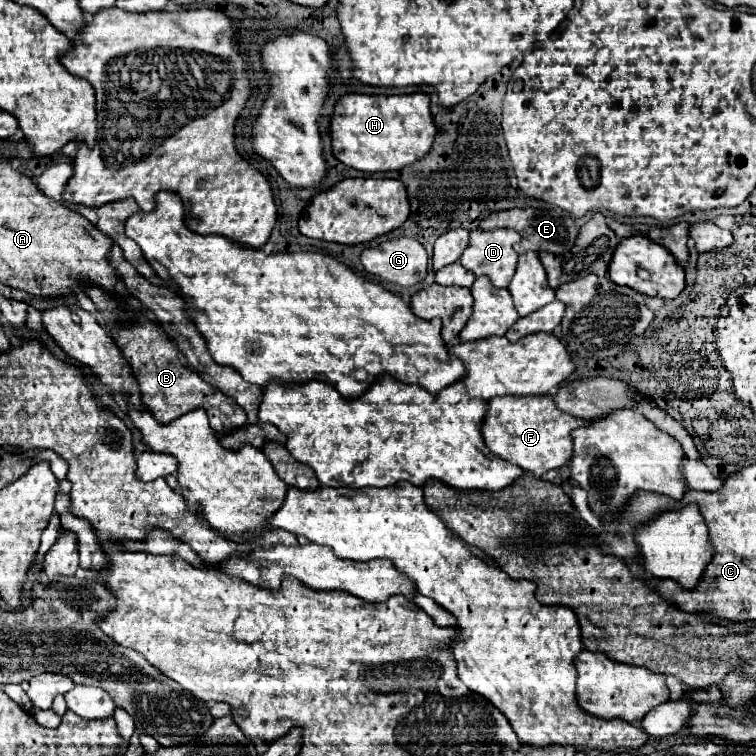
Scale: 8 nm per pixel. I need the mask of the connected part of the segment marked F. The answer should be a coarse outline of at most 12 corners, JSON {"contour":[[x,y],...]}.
{"contour":[[550,396],[488,400],[486,448],[540,478],[586,426]]}

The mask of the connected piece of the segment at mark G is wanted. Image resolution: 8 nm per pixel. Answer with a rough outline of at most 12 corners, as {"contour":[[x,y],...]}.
{"contour":[[392,238],[360,256],[366,272],[410,288],[426,278],[416,238]]}

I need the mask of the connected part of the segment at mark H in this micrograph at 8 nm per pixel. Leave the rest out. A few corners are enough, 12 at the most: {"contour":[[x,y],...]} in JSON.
{"contour":[[424,92],[346,94],[334,156],[362,172],[402,170],[438,128]]}

